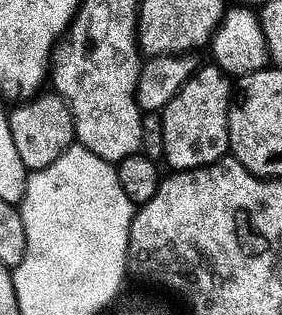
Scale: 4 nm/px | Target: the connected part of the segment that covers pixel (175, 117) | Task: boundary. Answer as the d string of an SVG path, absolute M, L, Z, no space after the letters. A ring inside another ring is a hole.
M209 64L209 66L203 65L199 68L195 74L188 80L187 83L183 84L180 88L179 94L166 106L166 109L161 112L163 120L164 130L164 152L166 157L164 159L165 165L170 165L169 168L174 172L181 172L183 170L199 170L205 166L211 166L216 164L221 158L227 157L230 154L230 137L228 136L228 116L230 115L230 103L232 101L232 78L229 74L221 69L218 65Z

